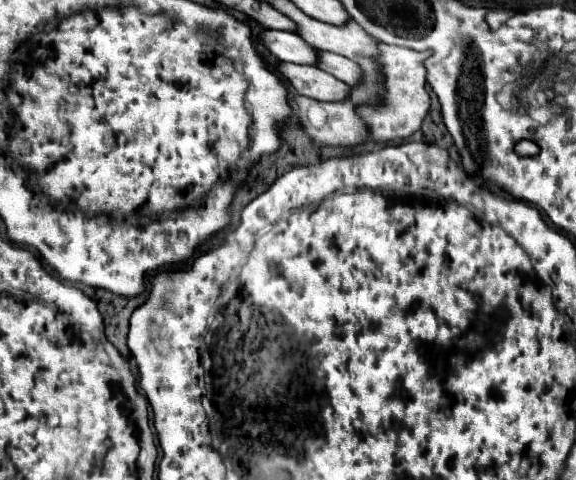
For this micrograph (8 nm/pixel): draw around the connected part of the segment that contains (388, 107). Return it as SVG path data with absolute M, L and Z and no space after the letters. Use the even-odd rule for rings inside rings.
M379 43L379 49L381 51L377 61L381 63L381 71L385 73L385 83L389 91L385 93L385 101L381 105L363 107L359 109L359 113L371 131L371 141L383 143L389 139L409 137L421 127L421 121L429 109L429 93L425 91L425 67L423 67L425 55L413 49L387 43Z

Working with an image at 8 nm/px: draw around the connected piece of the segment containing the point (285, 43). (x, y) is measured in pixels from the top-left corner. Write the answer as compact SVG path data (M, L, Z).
M265 31L263 43L281 61L289 61L289 63L297 63L297 65L317 65L317 61L319 61L317 49L311 47L309 43L305 43L297 33Z

